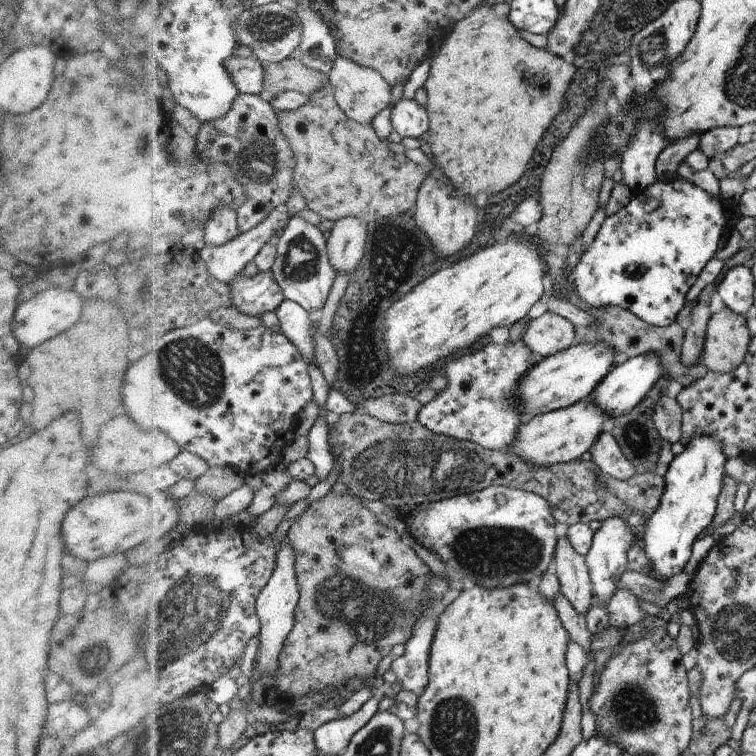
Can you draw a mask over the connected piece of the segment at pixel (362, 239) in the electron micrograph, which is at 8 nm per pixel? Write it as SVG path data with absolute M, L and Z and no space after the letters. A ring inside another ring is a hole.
M358 217L338 220L329 234L329 254L332 266L340 274L353 275L366 256L366 242L370 238L370 226Z

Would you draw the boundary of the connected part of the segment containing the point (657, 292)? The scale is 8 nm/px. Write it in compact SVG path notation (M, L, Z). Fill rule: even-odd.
M682 177L674 178L674 180L660 180L657 178L654 184L650 184L648 188L638 188L635 190L636 194L633 195L633 200L624 208L621 208L616 214L608 216L602 227L598 231L598 234L590 244L590 248L582 253L580 262L572 270L572 278L574 290L579 301L588 304L590 308L606 308L616 307L622 310L628 310L631 314L634 314L637 318L644 320L647 324L656 327L670 326L676 322L676 314L678 310L684 306L686 302L686 292L694 286L698 274L702 272L702 268L706 266L706 262L714 256L714 252L718 250L718 242L722 238L722 232L726 230L728 226L728 220L734 220L734 227L738 218L732 218L731 212L734 213L734 208L739 208L739 202L736 200L725 200L721 196L710 196L706 194L704 190L692 186L692 182L683 179Z

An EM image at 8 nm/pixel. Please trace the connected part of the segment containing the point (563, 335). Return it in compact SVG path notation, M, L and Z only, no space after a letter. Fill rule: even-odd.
M547 311L540 318L529 320L521 340L526 342L532 353L548 358L571 348L575 338L575 328L570 320Z

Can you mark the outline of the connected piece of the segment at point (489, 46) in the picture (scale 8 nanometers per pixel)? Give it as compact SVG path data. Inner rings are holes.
M480 4L480 8L476 8L475 11L464 16L464 19L460 20L460 22L452 24L450 34L446 36L446 39L442 42L442 46L432 55L432 62L430 62L430 70L428 70L428 78L426 78L424 89L428 95L426 110L431 122L431 127L428 128L426 138L428 138L430 152L432 152L433 163L442 168L442 172L452 180L452 184L457 187L458 192L469 197L478 194L478 192L486 192L488 195L498 194L498 192L504 191L508 186L512 186L524 174L524 170L526 170L526 166L528 166L528 162L530 162L530 158L532 158L538 142L546 135L544 132L547 133L552 120L560 114L566 88L568 88L568 84L573 79L575 72L575 66L564 62L562 57L555 56L548 50L535 48L532 44L526 42L518 34L515 26L512 25L509 16L504 15L499 17L496 15L493 5Z

